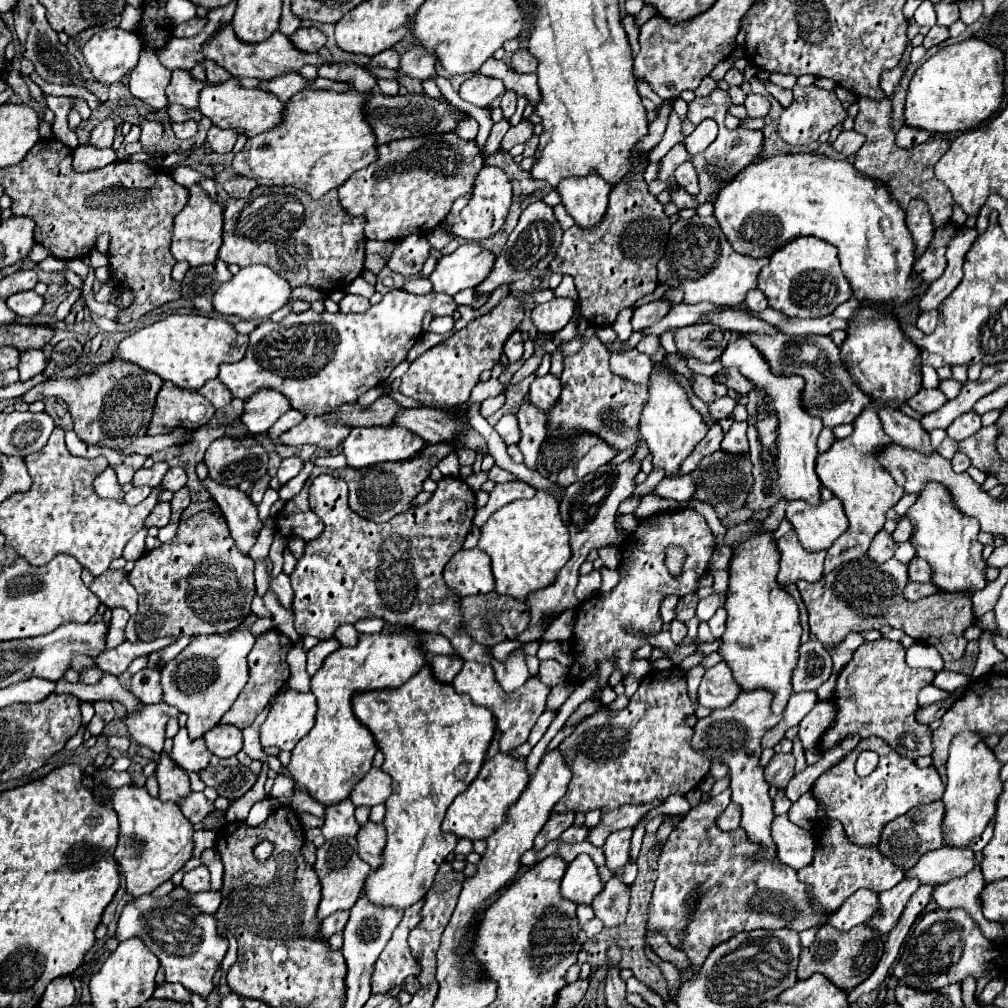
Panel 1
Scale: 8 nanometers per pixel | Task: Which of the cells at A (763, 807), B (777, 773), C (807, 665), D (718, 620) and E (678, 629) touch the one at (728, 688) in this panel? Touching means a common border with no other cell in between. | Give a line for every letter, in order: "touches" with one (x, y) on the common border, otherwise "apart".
A: touches (728, 705)
B: apart
C: apart
D: apart
E: apart

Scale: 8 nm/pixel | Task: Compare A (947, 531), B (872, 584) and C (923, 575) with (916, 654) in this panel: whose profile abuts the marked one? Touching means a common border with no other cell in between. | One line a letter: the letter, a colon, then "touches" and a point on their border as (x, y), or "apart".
A: apart
B: touches (934, 647)
C: apart

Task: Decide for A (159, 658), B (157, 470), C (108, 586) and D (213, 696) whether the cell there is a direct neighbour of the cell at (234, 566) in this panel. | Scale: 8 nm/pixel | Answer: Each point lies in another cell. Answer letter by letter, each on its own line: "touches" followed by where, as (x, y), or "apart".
A: touches (184, 635)
B: apart
C: touches (136, 592)
D: touches (206, 634)

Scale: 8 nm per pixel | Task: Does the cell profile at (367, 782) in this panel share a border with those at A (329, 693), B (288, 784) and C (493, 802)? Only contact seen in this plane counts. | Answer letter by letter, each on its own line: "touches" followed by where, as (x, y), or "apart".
A: touches (358, 781)
B: apart
C: apart

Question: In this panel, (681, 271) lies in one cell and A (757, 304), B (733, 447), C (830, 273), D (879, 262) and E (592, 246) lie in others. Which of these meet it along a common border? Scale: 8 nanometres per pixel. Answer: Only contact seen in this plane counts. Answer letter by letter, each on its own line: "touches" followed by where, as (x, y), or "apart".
A: touches (746, 294)
B: apart
C: touches (760, 271)
D: touches (730, 242)
E: touches (663, 255)

